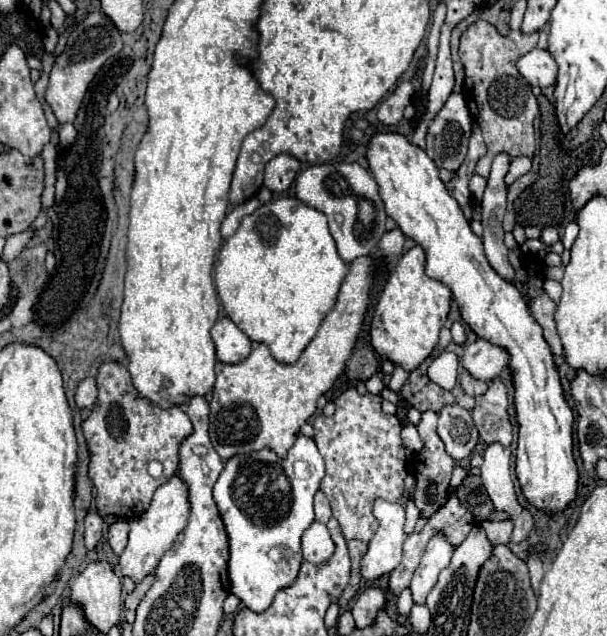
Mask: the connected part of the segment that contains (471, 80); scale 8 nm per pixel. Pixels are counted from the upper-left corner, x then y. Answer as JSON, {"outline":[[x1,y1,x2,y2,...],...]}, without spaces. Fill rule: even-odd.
{"outline":[[486,21,472,23,460,37,460,61,462,61,464,71,466,71,466,81,464,81,462,95,466,99,466,105,468,105,470,113,472,113,472,117,480,125,484,141,488,145,488,153,476,163,476,173,480,177,488,177,490,175,492,159,498,153,506,153,510,159,514,159,514,157,528,157,528,159,532,159,532,155,534,155,536,137,534,137,534,125,532,123,534,123,534,117,538,115,538,101,536,101,536,97,532,93,530,83,518,73,516,61,522,55,526,55,528,51,532,51,536,47,536,43,538,43,538,33,526,35,522,31,510,31,508,35,500,35,496,31,496,27,486,23]]}

